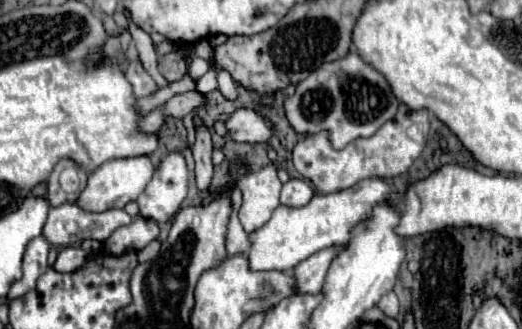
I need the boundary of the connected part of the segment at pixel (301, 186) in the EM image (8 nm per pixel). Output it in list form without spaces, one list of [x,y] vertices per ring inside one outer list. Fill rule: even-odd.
[[[289,179],[282,186],[280,202],[283,205],[297,205],[302,207],[311,201],[313,197],[313,187],[305,179]]]

